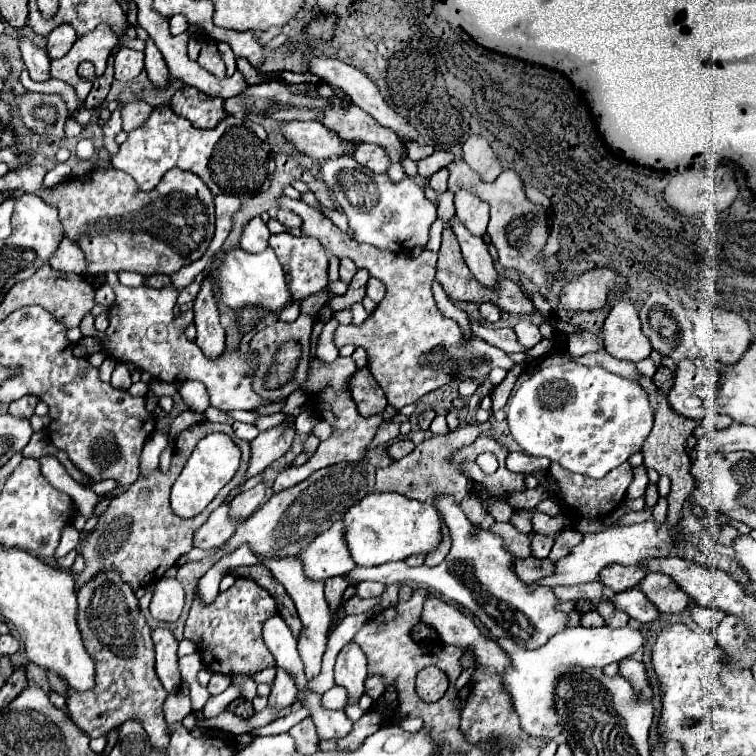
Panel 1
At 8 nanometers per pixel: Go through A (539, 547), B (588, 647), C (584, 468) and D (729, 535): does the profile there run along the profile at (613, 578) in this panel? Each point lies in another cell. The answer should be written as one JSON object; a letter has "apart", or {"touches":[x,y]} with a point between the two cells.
{"A":"apart","B":"apart","C":"apart","D":"apart"}

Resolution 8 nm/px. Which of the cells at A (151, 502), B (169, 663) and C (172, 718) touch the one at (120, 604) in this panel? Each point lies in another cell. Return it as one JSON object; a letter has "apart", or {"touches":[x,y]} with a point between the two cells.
{"A":{"touches":[115,570]},"B":{"touches":[154,665]},"C":{"touches":[163,713]}}

